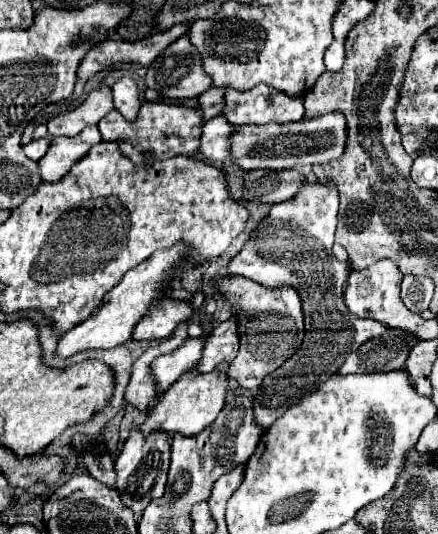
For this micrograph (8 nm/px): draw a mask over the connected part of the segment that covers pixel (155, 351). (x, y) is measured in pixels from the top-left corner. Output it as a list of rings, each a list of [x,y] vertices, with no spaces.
[[[173,336],[167,338],[167,340],[161,340],[157,346],[151,346],[147,352],[143,352],[143,356],[133,364],[133,372],[131,372],[131,380],[129,380],[129,386],[127,386],[127,392],[125,392],[125,400],[129,404],[133,404],[135,408],[147,412],[155,398],[157,398],[157,390],[155,390],[155,384],[153,384],[153,378],[149,374],[149,364],[161,356],[161,354],[167,354],[167,352],[173,352],[175,350],[175,344],[173,344]]]

